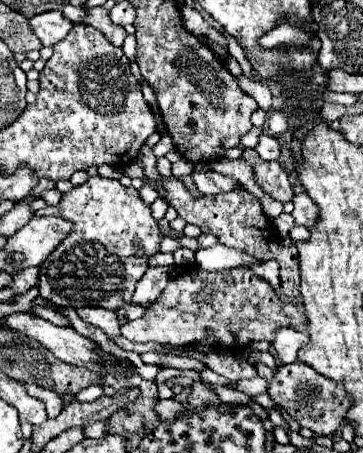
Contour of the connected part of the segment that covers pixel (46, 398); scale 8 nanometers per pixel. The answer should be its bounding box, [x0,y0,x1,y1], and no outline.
[22,383,63,419]

